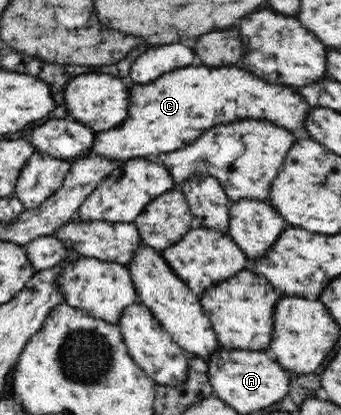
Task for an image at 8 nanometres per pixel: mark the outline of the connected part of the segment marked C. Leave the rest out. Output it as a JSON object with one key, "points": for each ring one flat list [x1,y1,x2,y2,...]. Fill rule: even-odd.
{"points":[[188,66,168,72,152,84,136,84,128,90,128,116,117,125,104,131,94,131,90,156,102,155,104,159,126,162,137,157,149,158,186,148,216,124,230,124,232,120,255,117,268,119,272,124,286,128,298,138,307,137,304,118,310,104,295,88,264,82,260,77,239,66,208,68]]}

